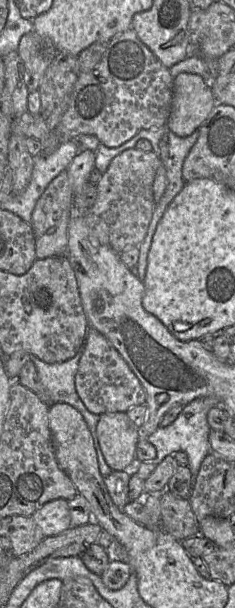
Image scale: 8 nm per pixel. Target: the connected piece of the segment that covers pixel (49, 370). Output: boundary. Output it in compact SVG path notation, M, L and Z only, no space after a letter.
M80 349L73 358L65 362L53 364L46 363L34 355L30 356L30 360L34 363L39 380L48 392L48 396L52 400L52 402L68 403L82 414L92 434L94 447L97 453L100 473L105 478L110 475L113 470L108 466L105 461L96 433L96 427L100 415L91 413L86 408L76 392L74 383L75 374L78 369L78 363L81 355L82 349Z

